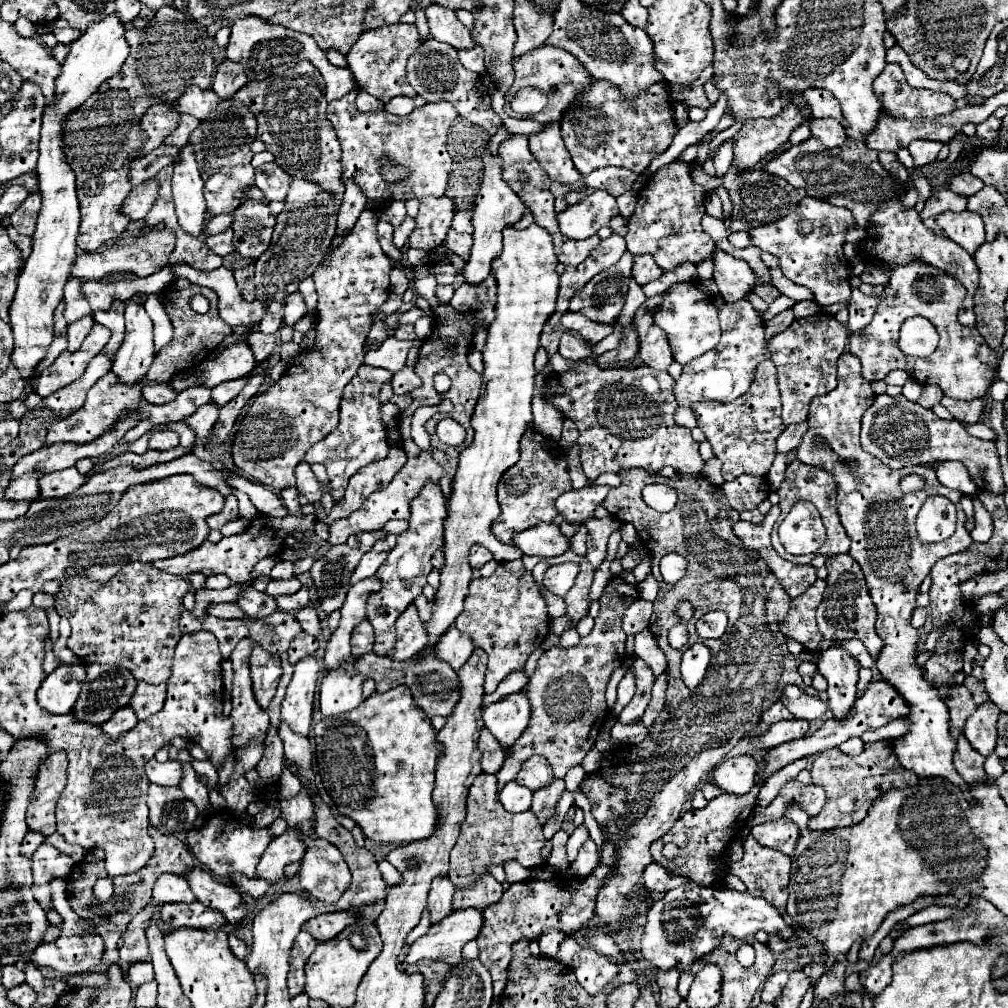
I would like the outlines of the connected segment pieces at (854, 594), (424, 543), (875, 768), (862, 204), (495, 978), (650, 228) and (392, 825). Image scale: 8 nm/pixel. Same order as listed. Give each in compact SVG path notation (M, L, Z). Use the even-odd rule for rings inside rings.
M840 554L840 556L830 556L826 560L826 568L828 568L828 578L826 578L828 586L816 614L820 634L824 636L824 640L858 638L864 642L870 656L876 658L882 648L882 638L874 630L876 606L870 600L870 592L868 592L864 574L860 570L860 564L856 564L856 560L852 560L850 554Z
M426 484L420 490L420 496L412 500L410 510L412 510L412 516L408 520L408 530L398 536L398 542L392 548L388 560L376 572L376 576L382 580L382 590L368 598L368 620L374 626L374 634L376 634L374 652L378 656L384 656L394 648L396 616L400 616L400 612L404 612L404 608L408 608L408 604L412 604L414 598L422 594L422 588L426 586L426 578L432 572L430 558L434 550L442 548L444 544L446 500L440 490L440 484Z
M830 748L820 756L816 756L810 772L812 772L812 782L824 788L826 804L820 810L820 814L808 820L808 830L834 830L834 828L854 826L866 818L866 812L872 806L872 802L890 788L906 788L918 784L918 776L912 770L902 768L898 762L882 766L882 762L874 758L848 756L842 754L838 748Z
M808 138L800 146L792 146L774 160L770 160L764 170L776 174L790 182L794 188L804 188L808 196L820 198L828 204L850 208L858 226L866 226L870 214L882 204L884 196L904 192L904 184L892 180L878 162L878 152L866 148L866 144L856 144L856 140L846 140L842 146L826 148L818 138Z
M600 864L582 884L576 892L568 892L564 890L562 884L554 886L552 882L546 880L530 880L530 882L518 882L512 884L500 898L500 902L488 906L482 916L484 916L484 924L480 930L480 936L476 938L478 948L480 949L478 959L490 968L490 974L493 982L493 995L500 997L506 986L506 970L512 958L512 944L520 940L520 936L524 938L532 938L538 936L542 928L558 928L564 930L568 936L584 930L592 916L594 916L594 906L596 906L596 896L598 890L602 886L602 880L608 876L612 868Z
M672 162L652 174L646 188L638 196L634 216L628 220L628 252L650 254L662 270L674 270L680 262L702 262L714 252L714 240L702 230L700 220L704 216L706 190L692 182L690 164Z
M408 686L392 688L384 694L374 692L356 710L342 720L318 720L314 724L316 738L316 766L326 792L342 816L352 818L366 838L376 842L414 842L422 840L436 828L436 806L432 802L434 770L440 746L436 744L436 730L430 718L414 704Z

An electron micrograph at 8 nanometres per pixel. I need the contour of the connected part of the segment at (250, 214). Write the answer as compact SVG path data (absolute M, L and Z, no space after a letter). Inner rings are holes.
M246 200L234 210L234 246L242 256L258 258L270 246L276 216L262 200Z

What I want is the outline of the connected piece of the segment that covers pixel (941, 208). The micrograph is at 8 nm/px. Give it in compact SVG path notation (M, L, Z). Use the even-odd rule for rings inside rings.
M940 188L940 192L932 192L932 196L926 200L924 210L920 212L922 220L926 218L936 218L938 214L952 210L952 212L964 212L966 210L966 200L964 196L956 196L948 188Z

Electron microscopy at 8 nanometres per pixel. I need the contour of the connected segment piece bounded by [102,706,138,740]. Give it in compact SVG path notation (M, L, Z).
M126 706L126 708L120 708L120 710L102 726L102 730L104 730L104 734L110 736L112 740L118 740L124 732L132 730L136 724L138 724L136 714L132 712L130 706Z

